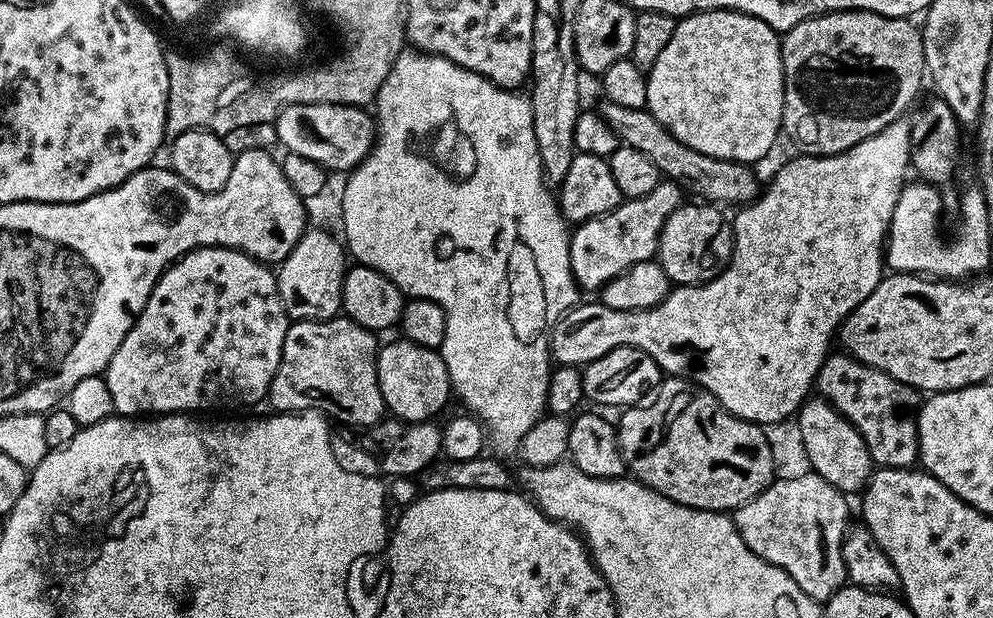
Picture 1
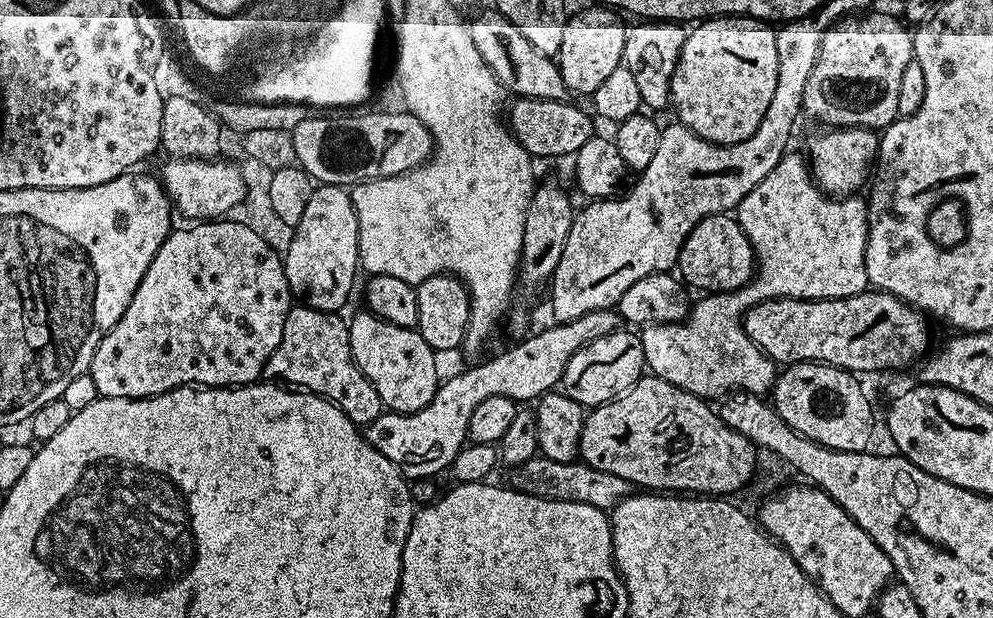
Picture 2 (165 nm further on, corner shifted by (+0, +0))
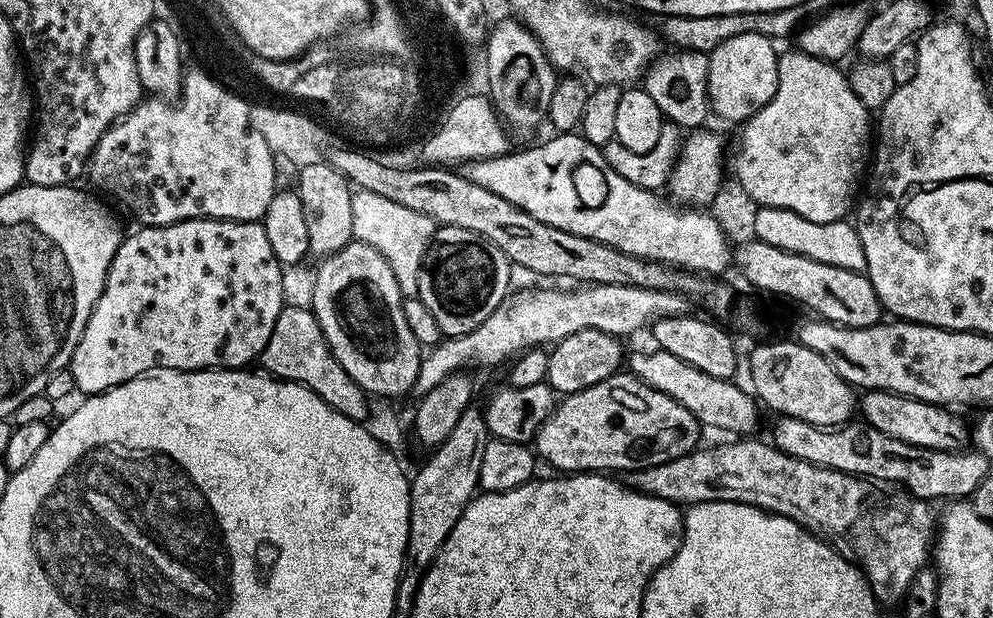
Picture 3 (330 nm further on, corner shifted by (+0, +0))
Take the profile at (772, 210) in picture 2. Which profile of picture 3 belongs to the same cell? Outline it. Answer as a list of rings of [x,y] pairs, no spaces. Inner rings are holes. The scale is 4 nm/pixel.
[[[760,206],[757,210],[754,230],[755,239],[765,240],[770,242],[770,246],[785,248],[806,258],[814,258],[814,262],[826,262],[830,266],[842,266],[842,270],[855,272],[864,272],[866,269],[866,254],[862,250],[862,242],[855,227],[847,219],[819,224],[810,222],[790,210]]]

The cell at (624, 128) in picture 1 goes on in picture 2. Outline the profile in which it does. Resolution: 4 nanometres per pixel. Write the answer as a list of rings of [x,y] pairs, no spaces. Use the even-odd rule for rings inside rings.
[[[495,10],[480,12],[472,21],[467,21],[466,27],[475,49],[478,50],[478,54],[482,54],[482,62],[490,66],[501,88],[507,90],[513,97],[525,96],[539,100],[569,99],[570,93],[566,82],[562,82],[559,63],[553,57],[542,54],[538,46],[526,42],[518,26],[511,24],[502,13]]]

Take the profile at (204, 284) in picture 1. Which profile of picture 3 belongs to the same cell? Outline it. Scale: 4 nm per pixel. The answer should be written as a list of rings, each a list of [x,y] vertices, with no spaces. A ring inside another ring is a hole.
[[[197,218],[179,220],[176,224],[163,224],[161,228],[140,226],[137,229],[133,236],[125,235],[121,239],[118,250],[110,262],[110,270],[102,294],[86,322],[86,330],[72,355],[70,367],[74,374],[76,392],[80,394],[108,392],[122,382],[166,368],[177,368],[179,372],[198,372],[202,368],[235,368],[240,370],[251,365],[248,363],[251,360],[253,363],[266,346],[266,342],[270,342],[270,334],[274,334],[274,322],[278,322],[278,314],[286,307],[286,300],[284,300],[285,269],[278,262],[274,250],[270,250],[270,242],[266,238],[263,223],[250,220]]]

